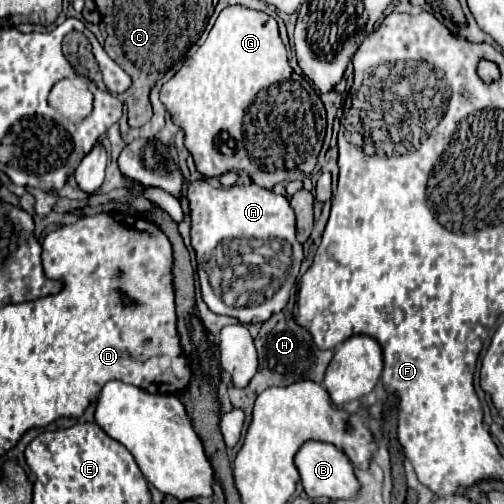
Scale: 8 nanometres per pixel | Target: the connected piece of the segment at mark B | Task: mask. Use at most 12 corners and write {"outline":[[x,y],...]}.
{"outline":[[304,442],[294,464],[310,498],[354,500],[362,486],[346,454]]}

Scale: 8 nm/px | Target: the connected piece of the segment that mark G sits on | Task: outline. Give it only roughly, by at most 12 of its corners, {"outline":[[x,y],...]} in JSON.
{"outline":[[220,12],[162,86],[202,176],[312,172],[326,110],[272,16]]}

